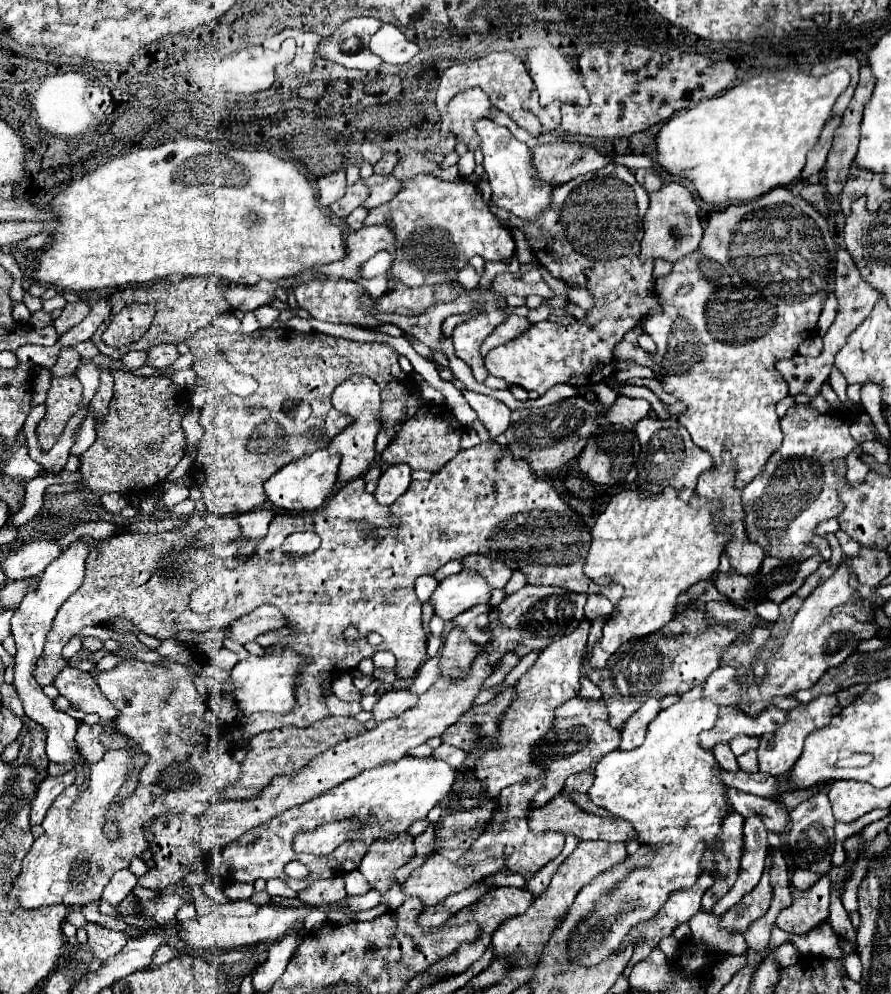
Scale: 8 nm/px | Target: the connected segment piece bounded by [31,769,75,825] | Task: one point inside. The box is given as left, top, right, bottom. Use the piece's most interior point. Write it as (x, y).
(52, 787)

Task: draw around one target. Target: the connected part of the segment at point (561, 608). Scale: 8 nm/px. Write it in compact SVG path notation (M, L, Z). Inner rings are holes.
M527 585L517 593L509 595L489 615L491 641L487 643L487 651L493 657L491 663L497 665L497 661L505 655L505 651L515 651L519 655L525 655L531 649L545 649L549 643L571 633L585 617L583 615L585 601L587 595L561 591L561 587L537 587L537 585Z

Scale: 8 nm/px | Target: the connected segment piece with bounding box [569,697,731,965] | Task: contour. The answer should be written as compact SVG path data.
M709 697L671 705L663 711L659 711L659 715L649 723L647 737L641 747L637 747L633 751L613 751L613 753L605 755L601 763L597 763L595 781L587 793L589 799L595 805L611 811L611 815L631 821L639 835L639 843L653 845L657 849L657 855L649 867L635 869L627 875L625 881L617 883L617 889L613 893L605 895L595 905L595 911L583 923L579 923L579 927L573 931L573 935L569 939L569 955L573 955L571 957L573 961L577 961L581 965L583 965L583 961L593 961L593 949L615 951L621 945L621 941L625 939L625 935L639 921L651 919L661 909L661 905L665 903L669 893L689 889L697 881L699 869L701 869L701 855L705 849L721 847L721 843L723 843L721 823L723 823L725 815L729 815L729 811L731 811L731 807L727 803L727 795L725 795L727 787L725 787L725 783L721 783L721 777L715 771L717 761L711 755L713 751L703 749L699 745L699 737L697 737L701 731L715 727L717 717L719 717L719 705Z

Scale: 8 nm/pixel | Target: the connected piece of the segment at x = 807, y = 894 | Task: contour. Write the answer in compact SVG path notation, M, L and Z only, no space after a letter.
M829 871L821 875L821 879L815 883L813 889L797 893L797 889L791 887L791 891L793 891L793 903L787 909L783 909L777 917L779 929L799 935L819 925L821 921L827 921L829 895L831 895Z

